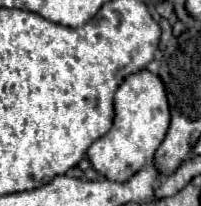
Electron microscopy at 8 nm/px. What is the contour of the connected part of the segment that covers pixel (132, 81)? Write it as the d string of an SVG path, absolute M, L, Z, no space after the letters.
M148 69L128 75L114 95L114 125L88 149L92 167L110 181L126 181L154 159L156 149L166 137L170 125L170 107L164 83Z

